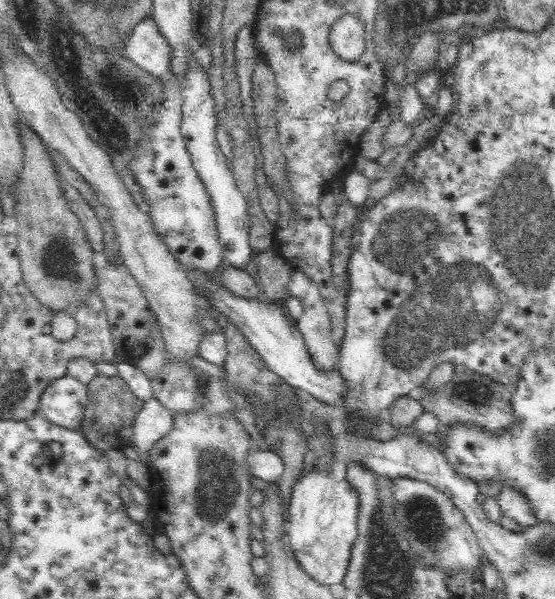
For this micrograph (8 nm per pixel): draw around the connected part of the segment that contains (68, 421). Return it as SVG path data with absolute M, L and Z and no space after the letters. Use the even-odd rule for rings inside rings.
M64 375L52 381L40 400L40 411L68 428L78 428L82 409L88 400L88 387L76 377Z

